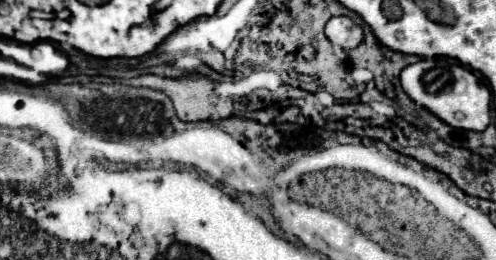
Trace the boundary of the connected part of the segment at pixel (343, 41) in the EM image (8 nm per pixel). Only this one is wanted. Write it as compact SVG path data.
M332 17L326 23L326 37L332 45L342 49L354 49L364 41L362 27L356 25L350 17Z

